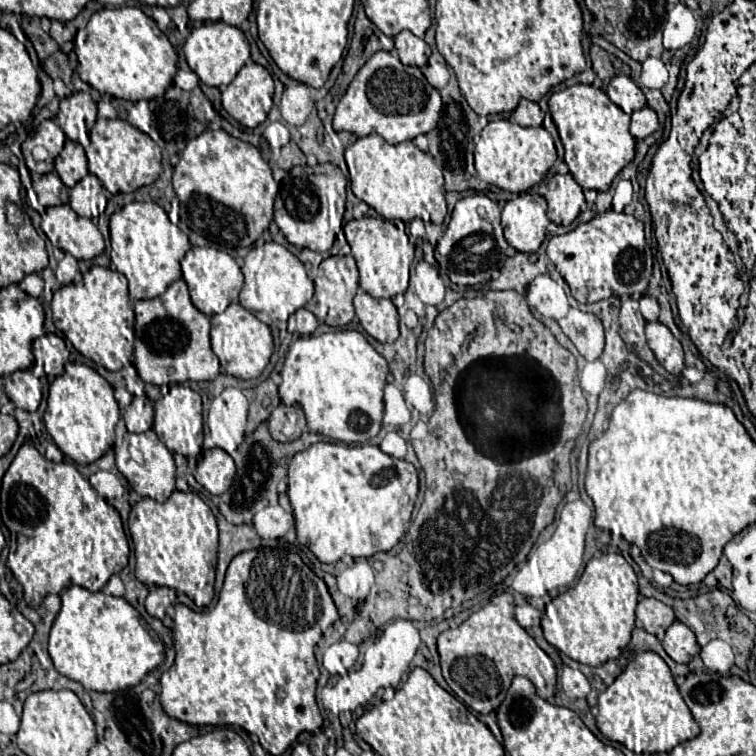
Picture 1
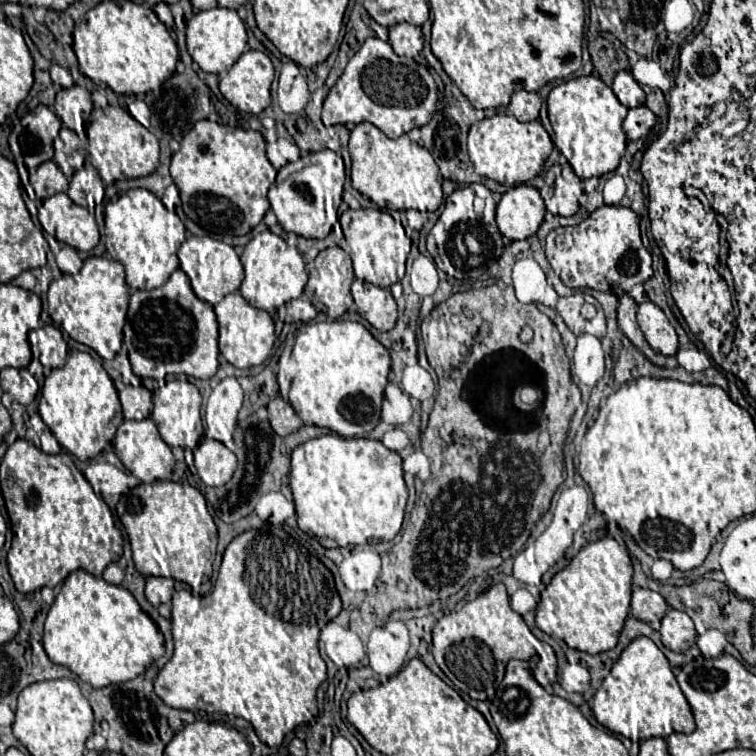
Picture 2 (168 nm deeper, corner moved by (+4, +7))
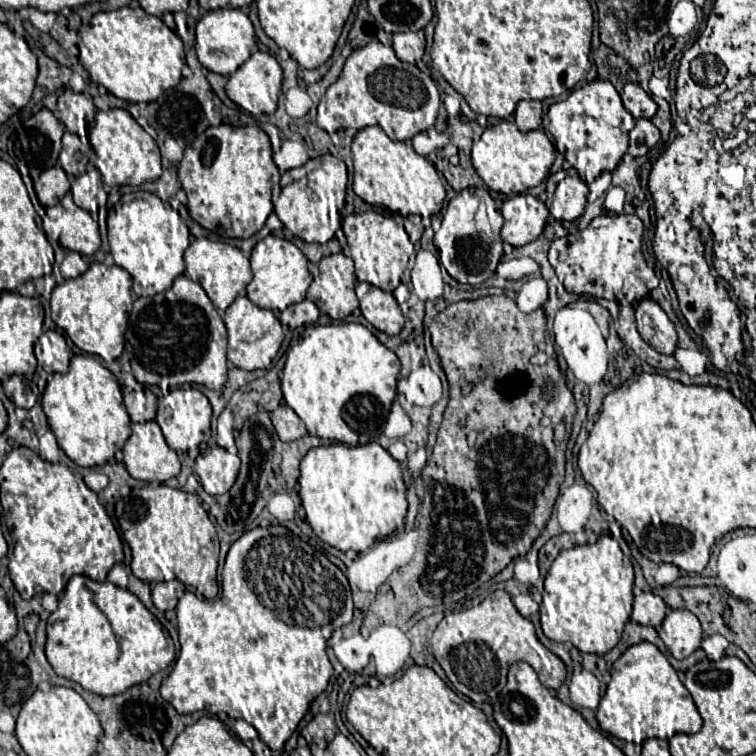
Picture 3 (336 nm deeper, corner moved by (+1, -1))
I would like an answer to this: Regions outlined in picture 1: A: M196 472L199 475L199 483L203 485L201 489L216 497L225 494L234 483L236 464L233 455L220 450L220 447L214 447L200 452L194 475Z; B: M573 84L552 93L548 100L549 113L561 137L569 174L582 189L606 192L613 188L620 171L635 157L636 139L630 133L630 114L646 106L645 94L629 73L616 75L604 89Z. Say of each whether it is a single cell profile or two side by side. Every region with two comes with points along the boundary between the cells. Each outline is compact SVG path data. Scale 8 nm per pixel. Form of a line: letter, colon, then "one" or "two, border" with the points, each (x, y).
A: one
B: two, border (604, 88), (605, 93), (629, 114)

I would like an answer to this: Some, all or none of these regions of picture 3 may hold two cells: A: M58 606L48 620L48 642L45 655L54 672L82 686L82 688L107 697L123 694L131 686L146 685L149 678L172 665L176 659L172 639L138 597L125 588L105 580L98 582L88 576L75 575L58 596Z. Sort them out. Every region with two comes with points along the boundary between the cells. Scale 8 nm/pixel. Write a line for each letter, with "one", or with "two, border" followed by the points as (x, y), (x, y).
A: one

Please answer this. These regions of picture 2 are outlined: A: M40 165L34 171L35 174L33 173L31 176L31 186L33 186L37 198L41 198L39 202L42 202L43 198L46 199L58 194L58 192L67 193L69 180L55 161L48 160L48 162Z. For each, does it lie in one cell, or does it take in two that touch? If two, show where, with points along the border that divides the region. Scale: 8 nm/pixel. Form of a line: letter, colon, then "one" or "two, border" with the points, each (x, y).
A: one

